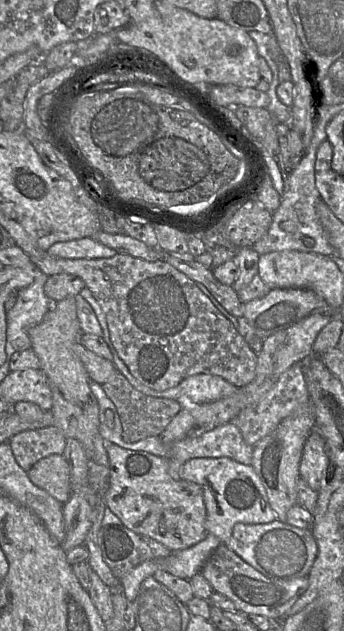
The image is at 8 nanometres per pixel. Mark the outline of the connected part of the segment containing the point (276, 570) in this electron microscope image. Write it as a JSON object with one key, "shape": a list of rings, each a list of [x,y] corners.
{"shape":[[[278,519],[265,524],[236,523],[225,545],[263,575],[283,581],[308,576],[318,552],[312,530]]]}

